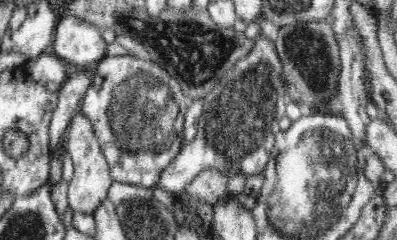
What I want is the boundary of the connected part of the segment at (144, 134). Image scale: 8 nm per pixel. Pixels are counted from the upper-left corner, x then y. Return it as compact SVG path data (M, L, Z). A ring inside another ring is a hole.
M133 55L106 56L93 66L92 82L82 99L81 113L91 122L97 142L110 166L112 182L151 188L183 147L187 105L180 83L165 68Z

